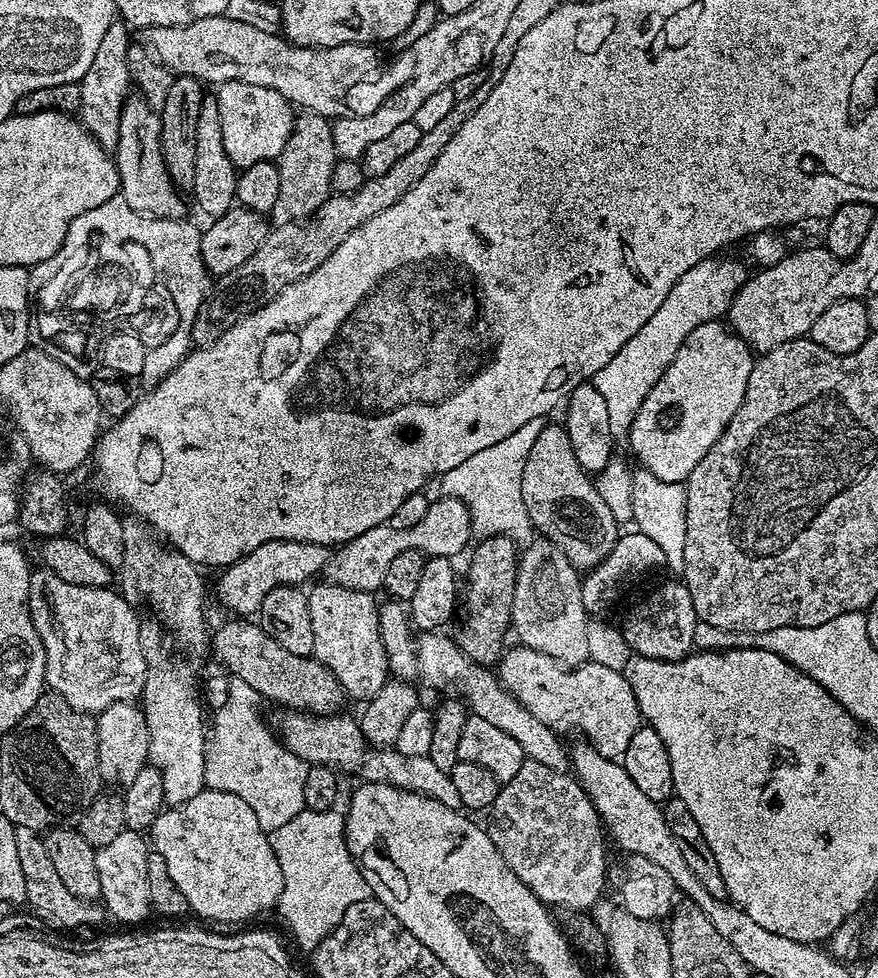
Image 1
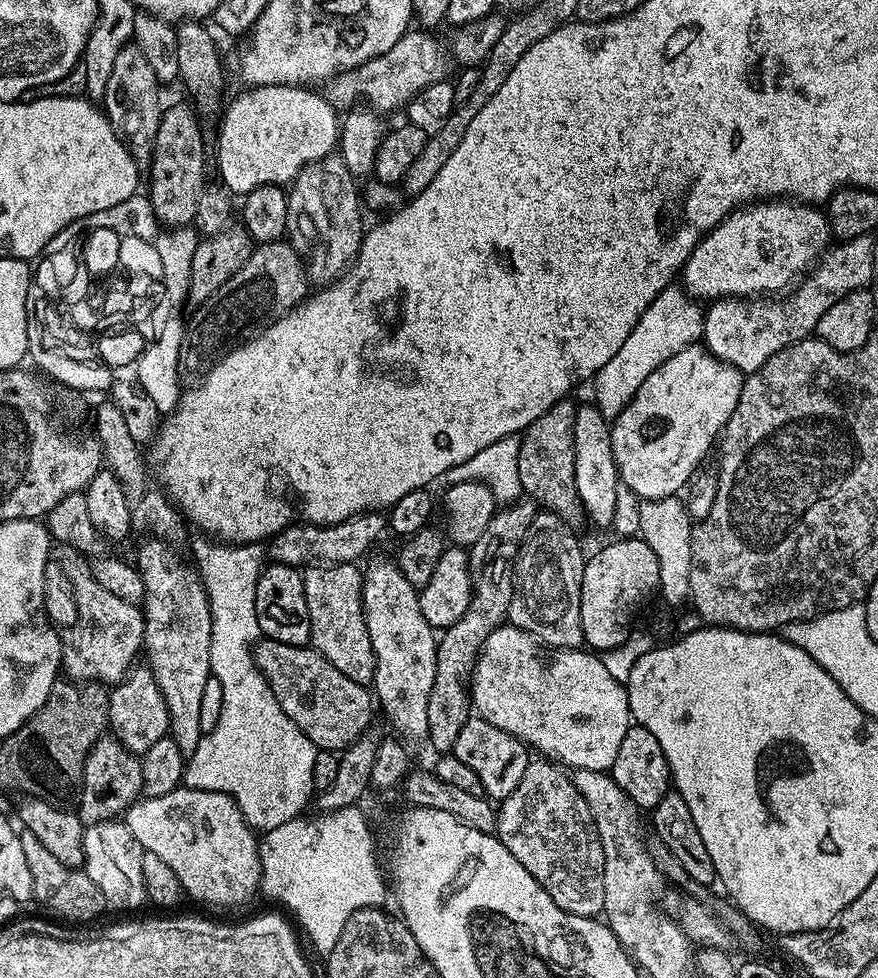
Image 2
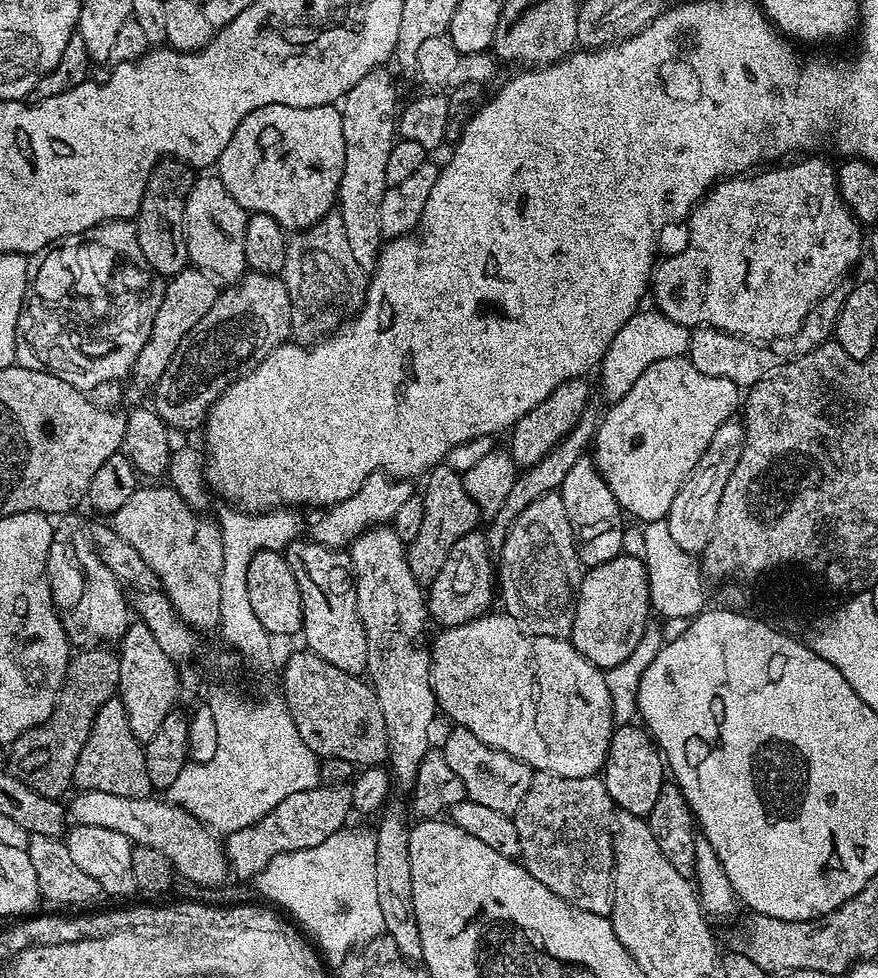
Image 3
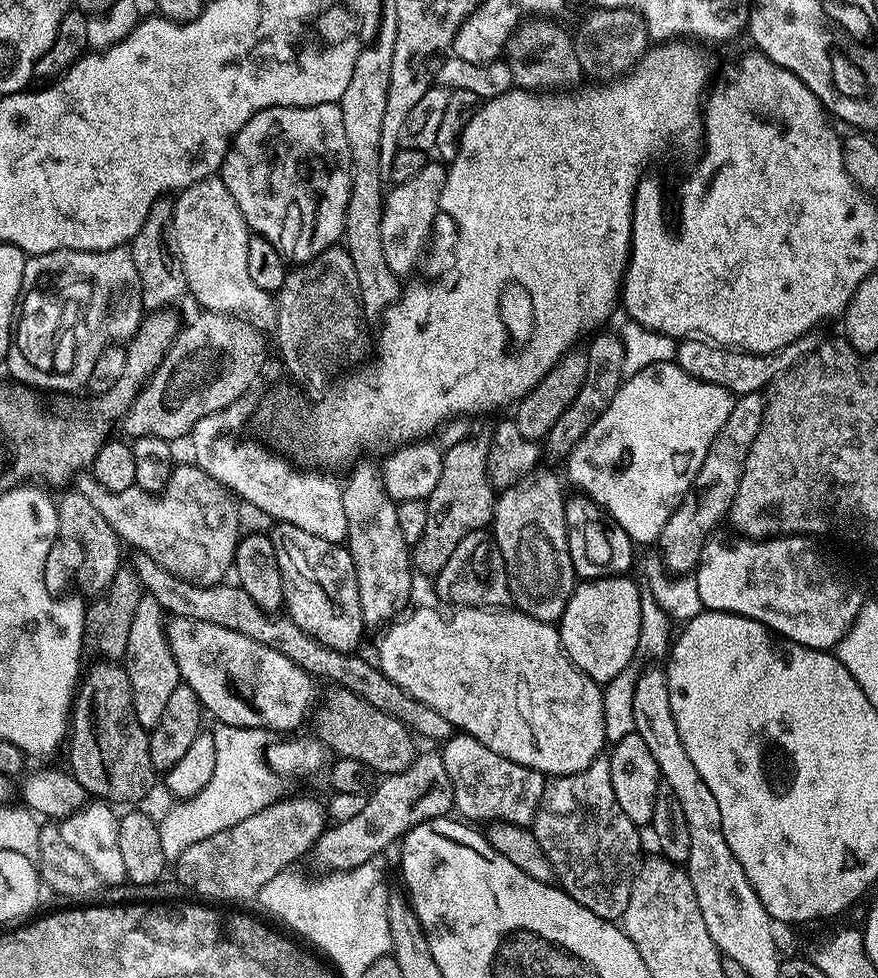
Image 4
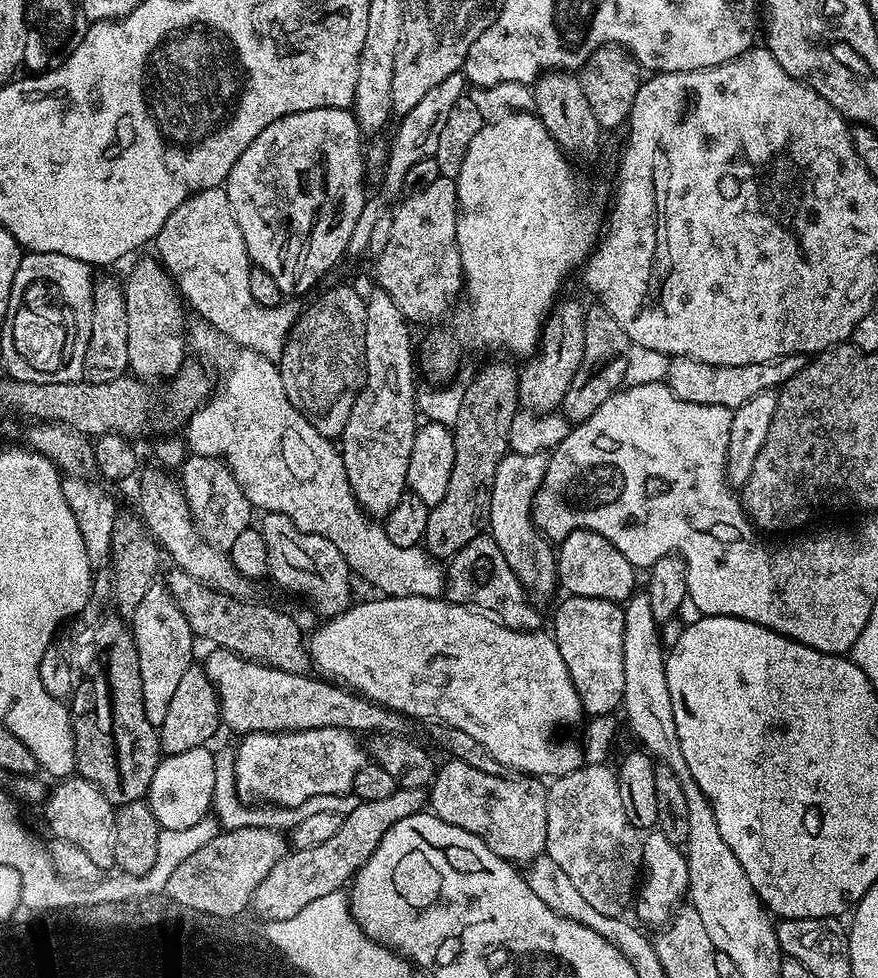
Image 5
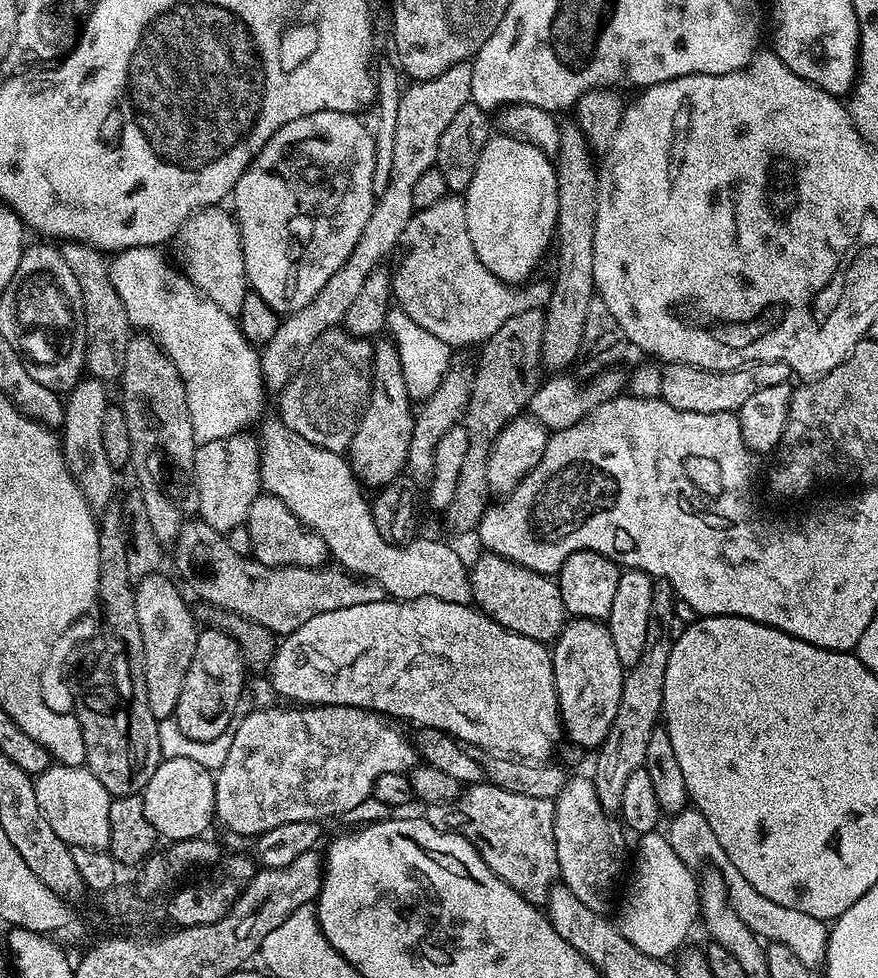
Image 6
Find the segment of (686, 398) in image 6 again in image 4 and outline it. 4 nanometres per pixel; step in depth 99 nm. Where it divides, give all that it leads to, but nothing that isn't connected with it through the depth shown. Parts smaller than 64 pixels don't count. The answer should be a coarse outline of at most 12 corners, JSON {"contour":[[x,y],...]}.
{"contour":[[816,330],[767,356],[703,338],[677,343],[675,363],[733,397],[767,389],[822,343]]}

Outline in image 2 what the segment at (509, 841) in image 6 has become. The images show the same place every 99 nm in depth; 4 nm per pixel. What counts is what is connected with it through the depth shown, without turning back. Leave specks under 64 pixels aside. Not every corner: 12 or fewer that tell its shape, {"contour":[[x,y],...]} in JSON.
{"contour":[[475,714],[451,755],[493,802],[514,794],[527,744]]}

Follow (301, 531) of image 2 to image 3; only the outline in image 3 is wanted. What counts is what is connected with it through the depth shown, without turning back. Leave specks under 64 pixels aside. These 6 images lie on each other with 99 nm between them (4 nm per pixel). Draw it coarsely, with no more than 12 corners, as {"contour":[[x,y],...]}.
{"contour":[[375,472],[353,496],[325,507],[311,539],[347,549],[387,525],[413,481]]}

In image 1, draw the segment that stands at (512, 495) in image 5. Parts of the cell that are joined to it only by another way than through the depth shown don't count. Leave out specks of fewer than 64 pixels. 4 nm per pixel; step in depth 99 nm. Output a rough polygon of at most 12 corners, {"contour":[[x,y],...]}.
{"contour":[[536,538],[519,555],[511,631],[589,663],[581,573]]}

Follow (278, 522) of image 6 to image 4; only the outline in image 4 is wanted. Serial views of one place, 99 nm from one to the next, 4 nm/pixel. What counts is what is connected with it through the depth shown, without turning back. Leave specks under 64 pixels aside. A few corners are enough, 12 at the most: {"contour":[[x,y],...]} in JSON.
{"contour":[[270,535],[288,619],[355,653],[366,625],[347,547]]}

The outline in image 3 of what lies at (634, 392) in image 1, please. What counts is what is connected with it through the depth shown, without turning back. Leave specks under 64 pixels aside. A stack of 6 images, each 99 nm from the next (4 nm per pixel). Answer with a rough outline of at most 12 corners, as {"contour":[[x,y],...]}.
{"contour":[[637,311],[598,365],[608,402],[646,366],[687,353],[689,329]]}

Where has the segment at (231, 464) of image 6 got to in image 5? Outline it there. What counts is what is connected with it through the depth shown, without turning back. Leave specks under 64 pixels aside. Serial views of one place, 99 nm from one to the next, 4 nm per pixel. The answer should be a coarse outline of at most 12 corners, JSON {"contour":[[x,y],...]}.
{"contour":[[192,454],[178,483],[201,538],[231,550],[253,523],[232,469]]}

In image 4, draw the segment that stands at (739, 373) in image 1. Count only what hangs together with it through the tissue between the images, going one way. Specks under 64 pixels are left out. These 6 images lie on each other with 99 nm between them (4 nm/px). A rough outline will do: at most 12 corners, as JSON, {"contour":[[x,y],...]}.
{"contour":[[646,366],[566,458],[633,545],[655,545],[732,393]]}

